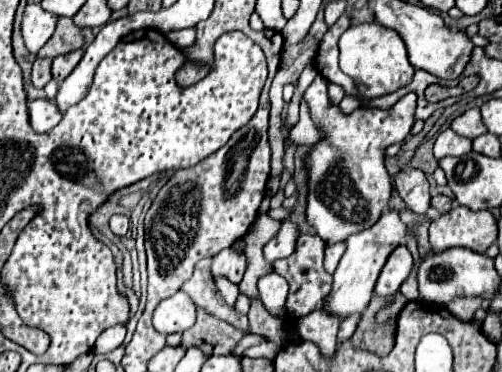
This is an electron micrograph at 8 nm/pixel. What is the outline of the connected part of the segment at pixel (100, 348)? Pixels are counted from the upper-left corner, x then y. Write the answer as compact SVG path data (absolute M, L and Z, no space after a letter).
M117 325L117 327L111 327L111 329L105 329L101 333L101 337L95 341L95 347L93 347L93 353L97 355L105 355L109 351L115 351L125 339L125 327Z

